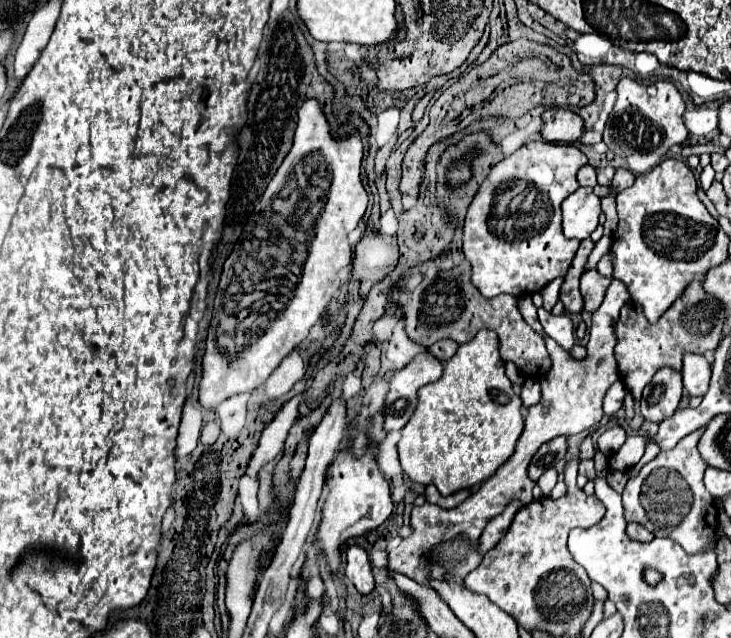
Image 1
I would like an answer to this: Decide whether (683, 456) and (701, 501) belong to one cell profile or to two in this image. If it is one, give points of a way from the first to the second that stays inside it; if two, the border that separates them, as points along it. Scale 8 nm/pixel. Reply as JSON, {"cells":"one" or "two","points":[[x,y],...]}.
{"cells":"one","points":[[679,464],[697,492]]}

